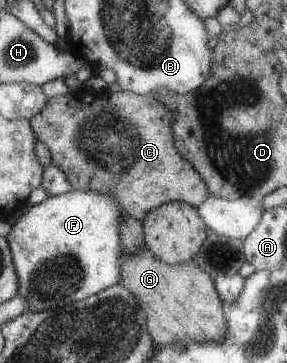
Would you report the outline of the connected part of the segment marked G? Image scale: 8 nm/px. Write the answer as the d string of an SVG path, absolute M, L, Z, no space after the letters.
M143 245L139 254L123 253L121 273L123 275L121 275L120 284L125 285L125 289L129 289L137 297L139 307L146 315L147 333L151 336L156 347L169 343L177 345L183 341L209 343L209 341L225 341L227 339L229 329L227 329L228 325L225 321L225 313L223 313L223 301L215 289L211 276L197 264L191 261L169 265L155 257L151 250L147 249L147 245Z

